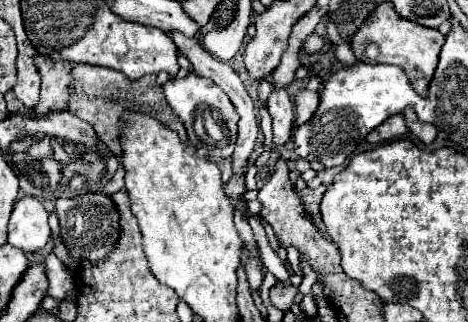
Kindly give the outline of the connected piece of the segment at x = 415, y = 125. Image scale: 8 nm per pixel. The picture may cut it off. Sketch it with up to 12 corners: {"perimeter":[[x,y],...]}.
{"perimeter":[[414,109],[402,111],[408,129],[424,145],[436,139],[436,127],[418,121]]}

